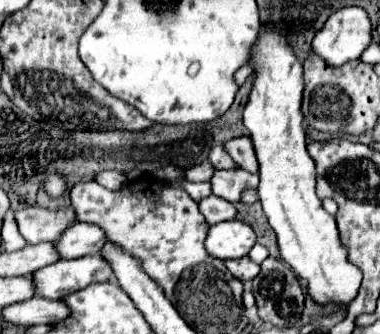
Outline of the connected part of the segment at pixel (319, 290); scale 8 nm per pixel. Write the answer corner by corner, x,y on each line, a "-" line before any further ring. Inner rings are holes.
272,20
262,26
250,50
248,64
254,70
254,80
244,106
244,126
250,130
260,162
258,196
264,214
278,236
280,256
306,280
308,294
314,302
346,306
358,294
362,272
348,262
348,252
340,242
336,220
322,208
322,202
316,196
316,168
306,152
306,130
300,110
304,90
302,64
290,48
288,38

